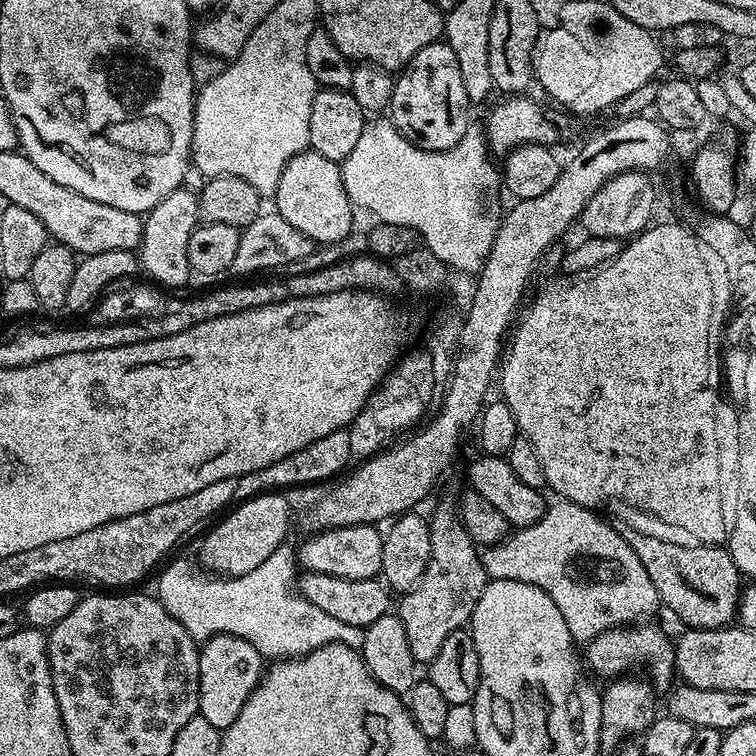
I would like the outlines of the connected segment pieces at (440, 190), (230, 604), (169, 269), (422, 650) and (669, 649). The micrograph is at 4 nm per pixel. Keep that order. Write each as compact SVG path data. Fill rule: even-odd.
M376 118L365 123L362 138L358 138L354 151L340 164L340 173L346 186L346 194L355 206L366 206L377 221L406 226L420 235L422 244L432 250L438 260L446 264L453 273L472 272L478 274L484 269L490 246L500 228L501 217L484 213L484 187L492 172L488 138L483 127L470 126L466 134L450 150L427 152L410 143L392 125L391 119Z
M287 543L280 544L270 558L241 576L217 576L205 570L199 563L176 560L160 576L160 585L154 589L160 605L163 606L183 626L193 640L205 642L216 635L236 635L245 639L258 650L264 658L295 658L305 656L327 644L345 644L359 649L363 642L365 629L352 626L326 614L298 591L298 556L288 549Z
M183 186L175 188L158 206L154 206L144 216L144 237L138 249L138 264L149 272L157 285L169 284L172 288L180 288L194 273L188 257L190 234L201 223L200 201L197 193Z
M440 508L436 517L430 520L430 562L422 574L422 578L411 592L399 597L398 615L406 630L407 645L417 665L427 666L434 658L438 658L438 650L442 650L442 642L450 634L461 631L471 621L474 606L478 598L482 598L482 590L488 585L488 575L484 569L481 549L470 538L466 526L460 521L459 515L448 508Z
M640 622L635 626L611 628L587 641L587 667L593 673L596 671L600 676L608 676L604 678L619 678L636 670L639 664L645 664L648 667L646 676L653 689L671 689L678 676L676 670L676 649L670 636L668 640L667 634L662 629L655 628L654 625L648 623L652 622Z

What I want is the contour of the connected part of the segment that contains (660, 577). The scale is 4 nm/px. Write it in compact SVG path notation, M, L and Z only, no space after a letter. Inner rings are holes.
M631 532L627 533L630 546L634 550L634 554L638 554L638 558L642 562L646 574L650 574L650 582L654 582L654 590L658 590L658 598L663 607L668 607L678 619L684 623L688 628L722 628L731 625L737 619L738 609L740 607L740 594L742 591L742 573L738 570L738 566L734 566L734 558L728 553L727 547L724 546L691 546L687 548L684 544L667 544L660 536L647 536L644 532Z

